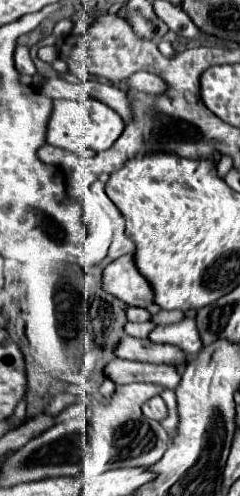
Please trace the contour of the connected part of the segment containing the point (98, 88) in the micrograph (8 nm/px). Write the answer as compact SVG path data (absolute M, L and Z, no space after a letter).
M89 81L89 87L91 87L91 95L95 99L99 99L101 103L109 105L111 109L115 109L125 121L131 119L131 113L129 113L129 97L125 93L117 91L111 85L99 83L99 81Z

